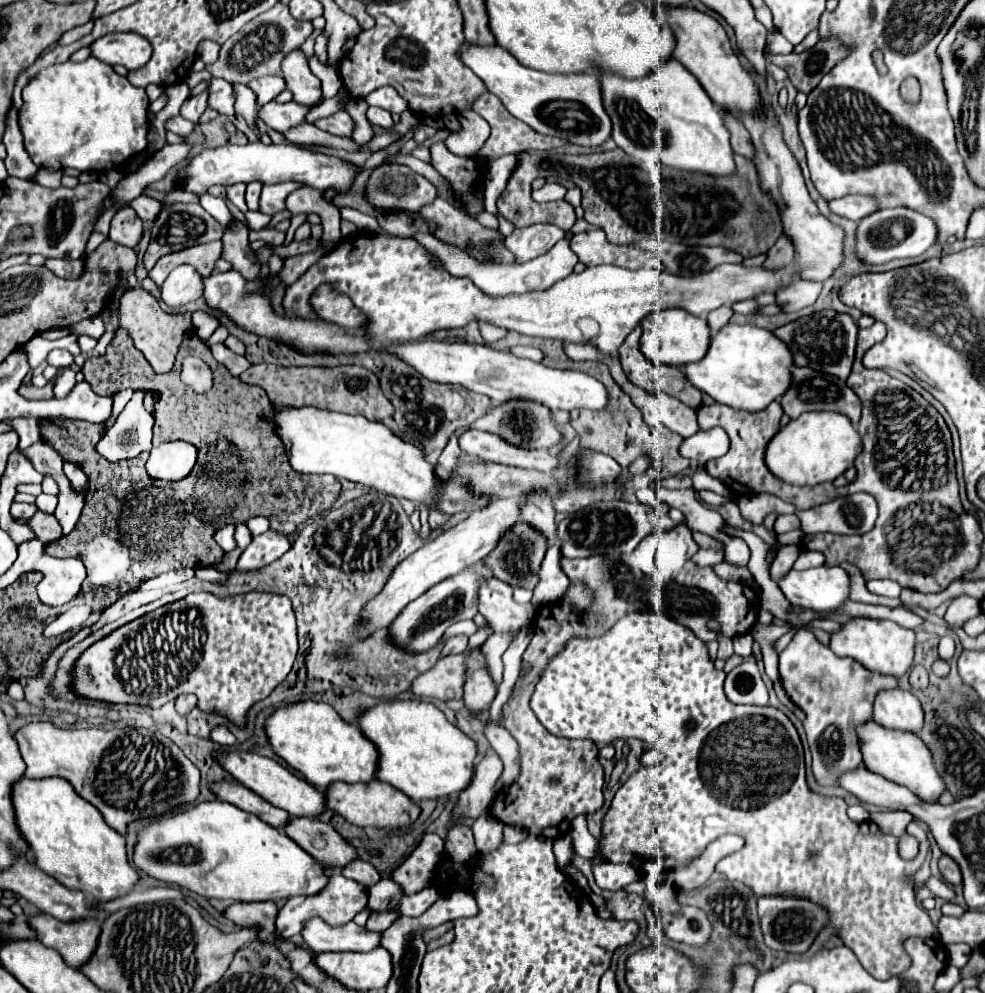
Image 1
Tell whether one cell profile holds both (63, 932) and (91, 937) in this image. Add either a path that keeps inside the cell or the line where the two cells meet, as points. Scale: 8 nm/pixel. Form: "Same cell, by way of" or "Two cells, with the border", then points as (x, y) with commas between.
Same cell, by way of (79, 927)

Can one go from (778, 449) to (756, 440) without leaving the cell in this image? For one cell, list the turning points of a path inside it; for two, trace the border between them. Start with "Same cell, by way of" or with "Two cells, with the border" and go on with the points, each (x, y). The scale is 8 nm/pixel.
Two cells, with the border (781, 428), (773, 437), (773, 440), (769, 441), (768, 449), (765, 451), (765, 463), (785, 483), (792, 483), (798, 486), (818, 485)

